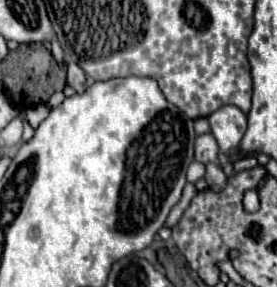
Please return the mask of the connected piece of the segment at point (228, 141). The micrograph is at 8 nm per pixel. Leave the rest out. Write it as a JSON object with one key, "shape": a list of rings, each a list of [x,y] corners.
{"shape":[[[222,106],[214,114],[210,114],[208,120],[210,120],[210,132],[214,134],[220,146],[218,164],[226,176],[232,176],[234,168],[230,162],[230,152],[240,144],[246,132],[246,114],[236,106]]]}

